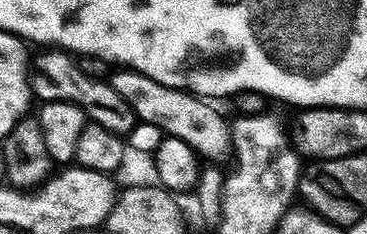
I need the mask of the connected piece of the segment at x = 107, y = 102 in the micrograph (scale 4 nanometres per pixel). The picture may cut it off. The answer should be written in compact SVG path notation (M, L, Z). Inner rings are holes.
M45 49L40 53L42 55L38 59L36 56L31 63L31 90L38 100L74 103L84 109L92 122L103 125L103 129L128 136L129 130L139 122L138 117L109 82L92 79L83 68L77 67L78 60L72 54L60 49Z

